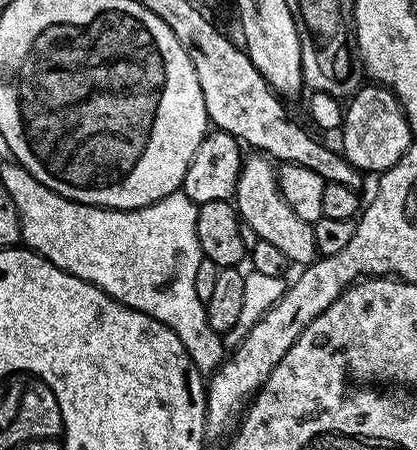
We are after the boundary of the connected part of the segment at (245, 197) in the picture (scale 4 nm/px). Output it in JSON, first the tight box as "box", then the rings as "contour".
{"box":[234,154,318,266],"contour":[[[263,154],[249,155],[245,159],[238,178],[234,197],[236,211],[239,212],[241,221],[254,230],[258,240],[271,242],[277,250],[282,250],[282,254],[286,254],[286,258],[293,265],[307,266],[318,256],[314,242],[314,230],[311,224],[298,218],[294,210],[290,210],[286,198],[282,198],[280,193],[276,174],[277,169],[269,157]]]}

